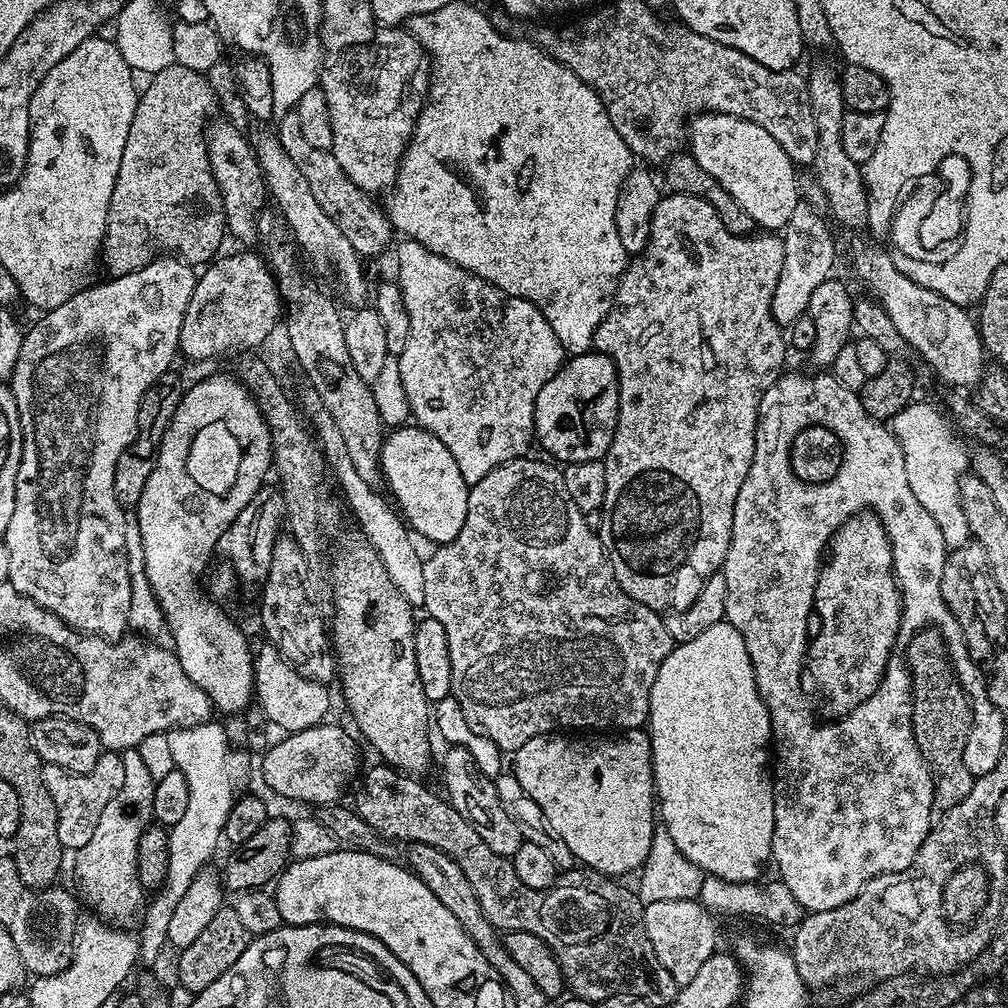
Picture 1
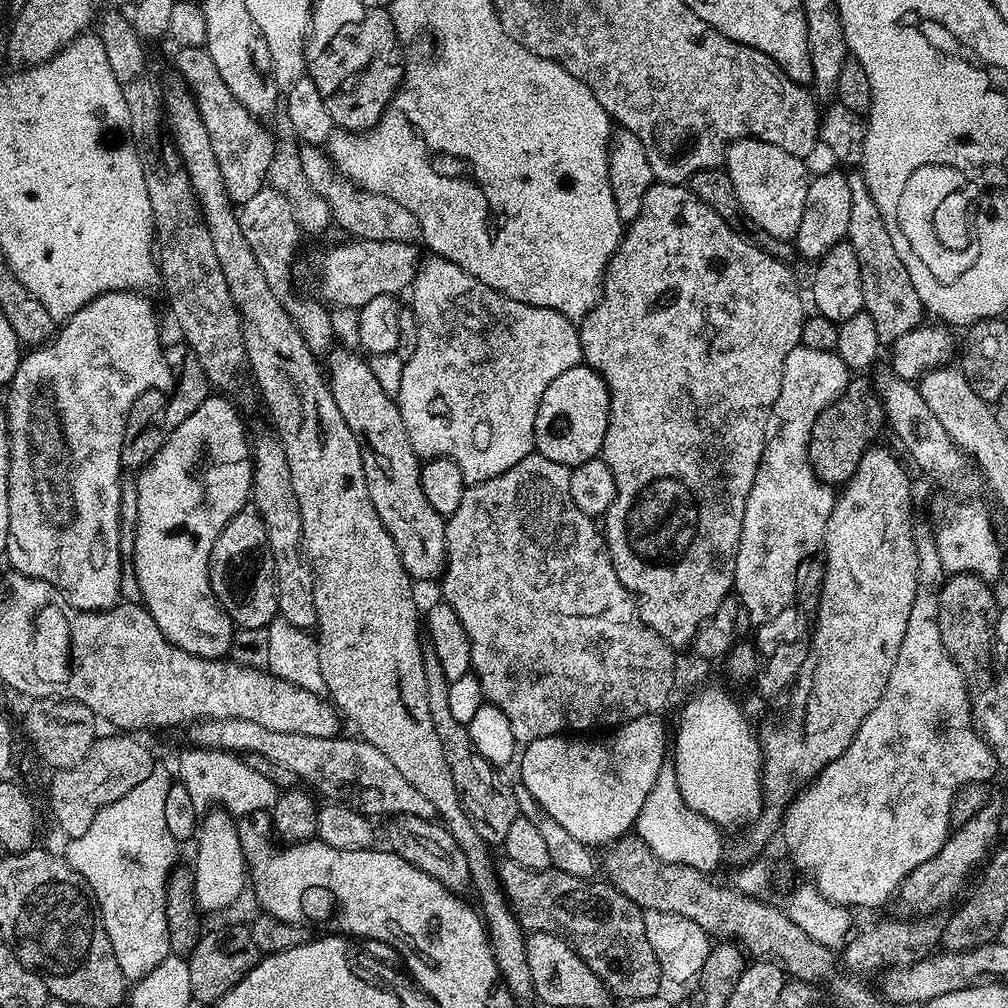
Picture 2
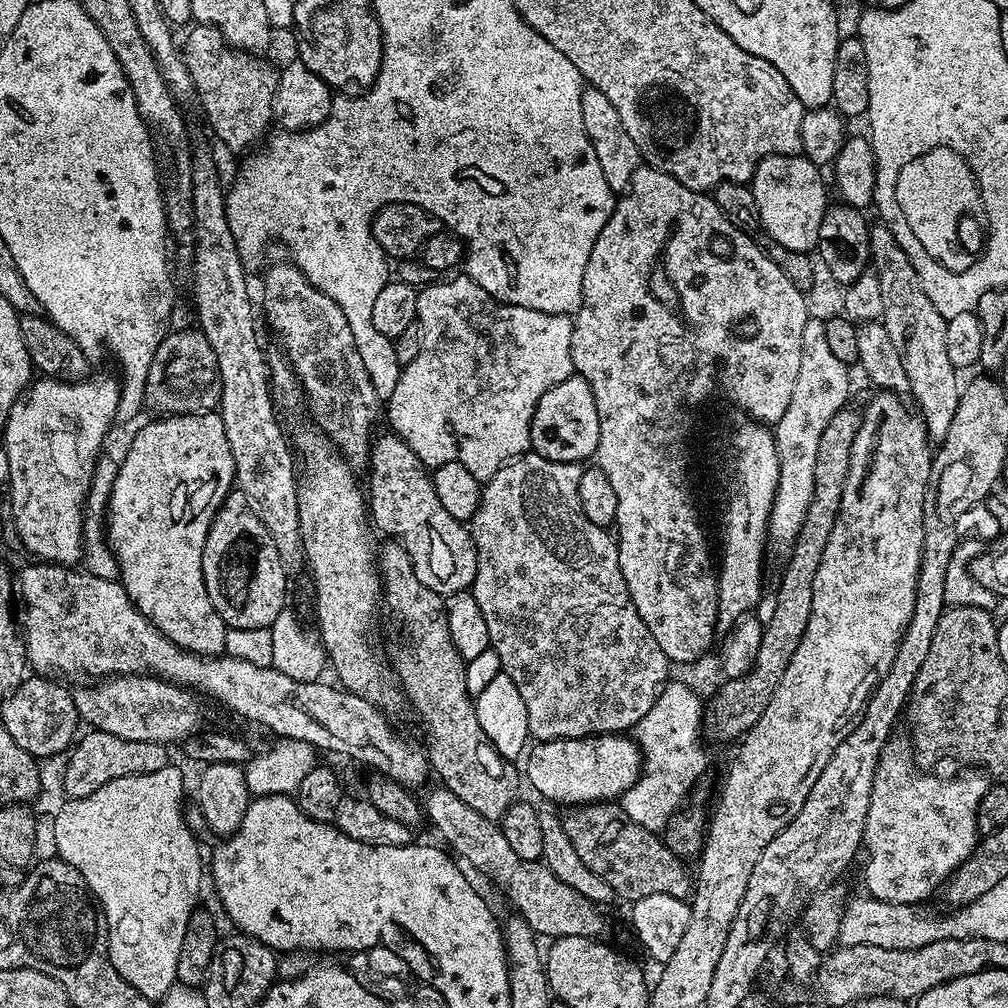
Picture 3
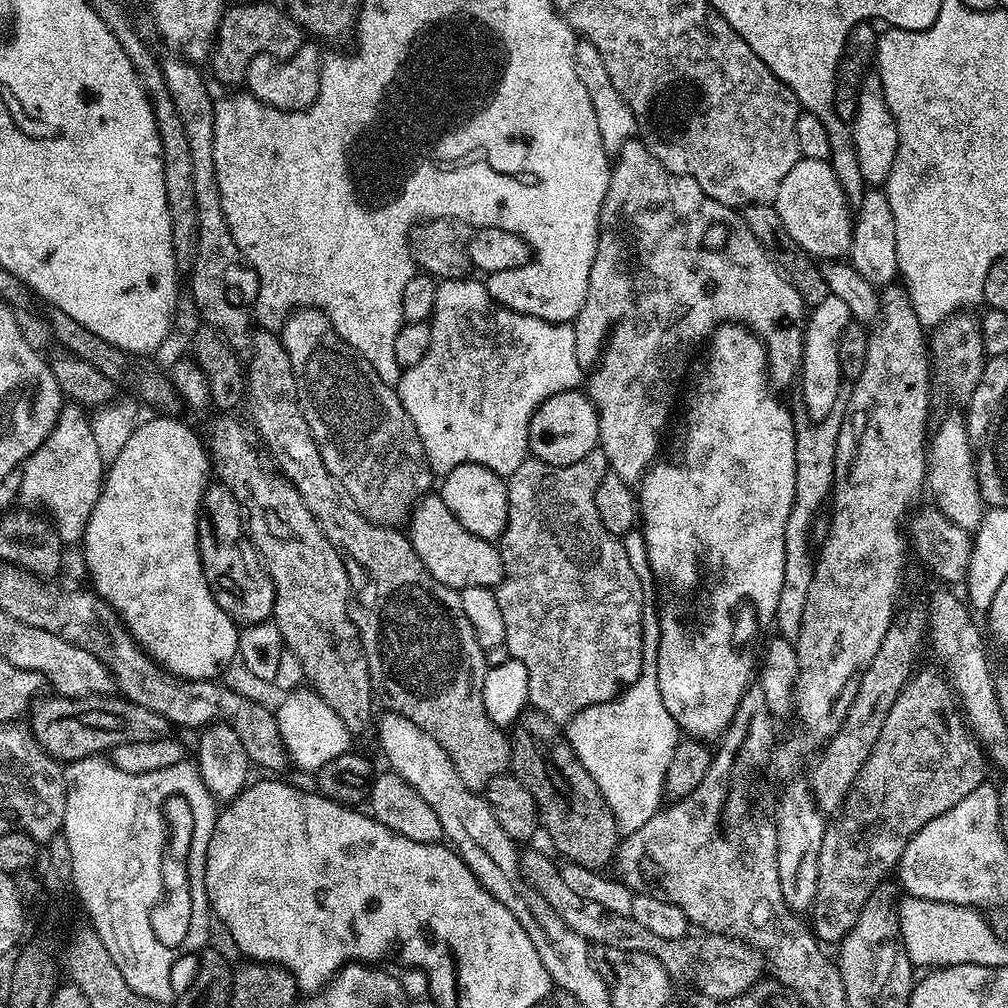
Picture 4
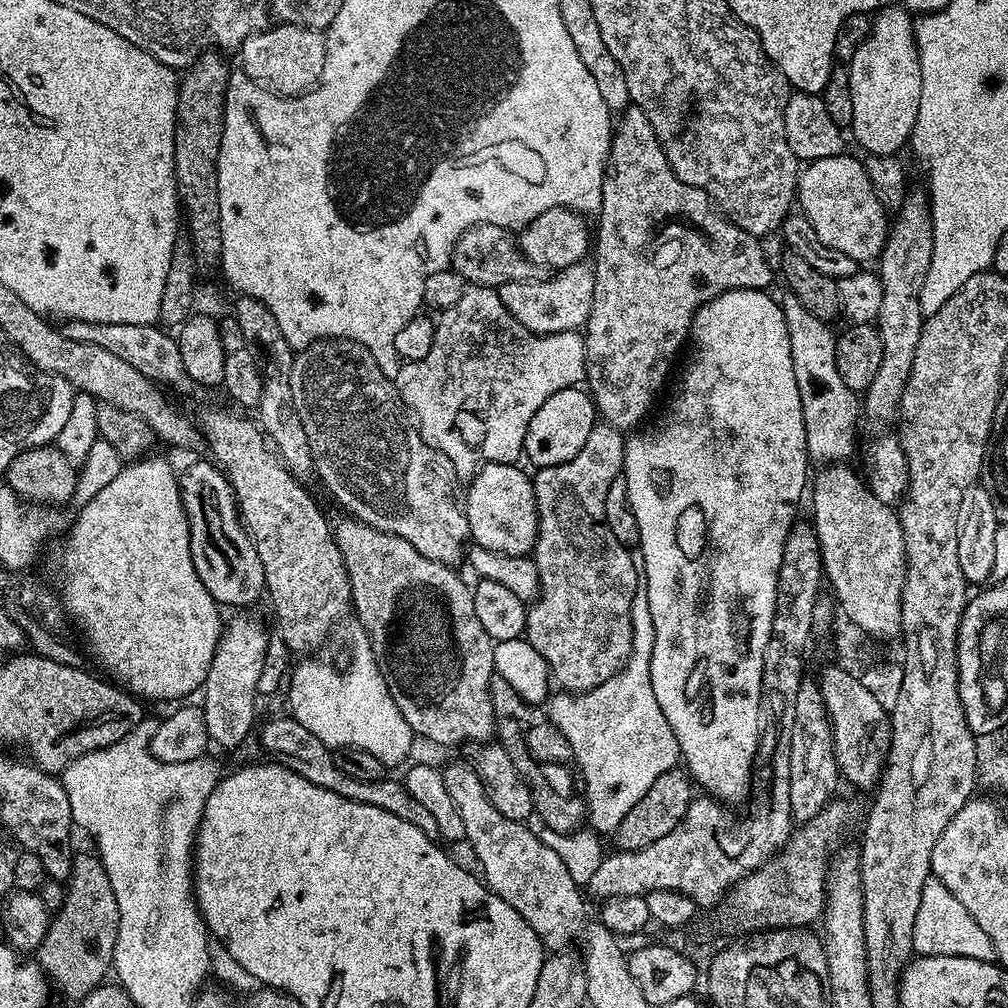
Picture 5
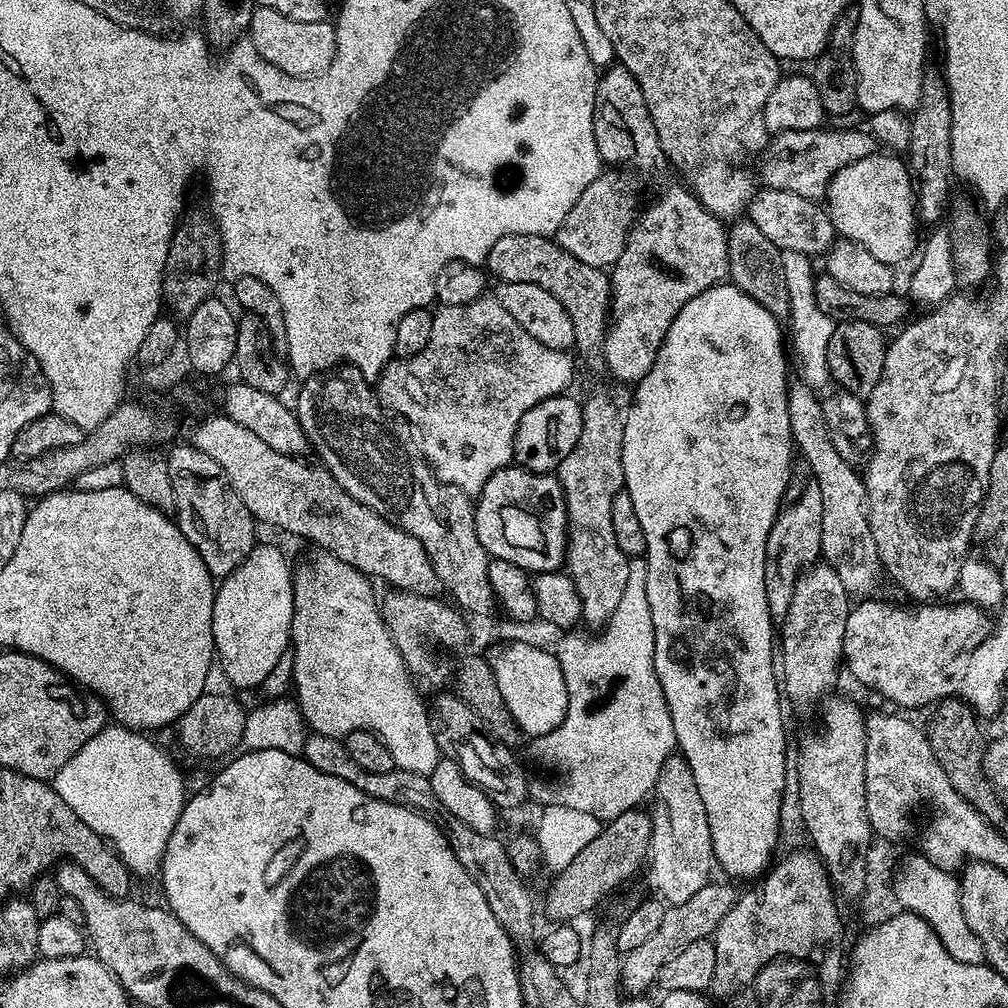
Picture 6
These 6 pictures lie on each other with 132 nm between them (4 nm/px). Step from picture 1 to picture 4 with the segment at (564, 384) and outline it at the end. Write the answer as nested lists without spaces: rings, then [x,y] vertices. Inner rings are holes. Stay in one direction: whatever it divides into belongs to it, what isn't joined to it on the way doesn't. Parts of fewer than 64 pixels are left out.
[[[583,391],[559,392],[536,408],[528,431],[528,447],[537,460],[554,466],[570,466],[597,451],[600,419],[596,407]]]

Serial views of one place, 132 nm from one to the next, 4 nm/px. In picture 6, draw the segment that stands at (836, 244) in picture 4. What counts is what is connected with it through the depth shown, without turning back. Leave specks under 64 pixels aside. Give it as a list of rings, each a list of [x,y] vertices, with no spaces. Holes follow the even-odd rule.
[[[873,154],[838,170],[828,184],[826,211],[843,239],[870,250],[878,262],[899,266],[918,248],[916,189],[907,163],[899,155],[884,155]]]

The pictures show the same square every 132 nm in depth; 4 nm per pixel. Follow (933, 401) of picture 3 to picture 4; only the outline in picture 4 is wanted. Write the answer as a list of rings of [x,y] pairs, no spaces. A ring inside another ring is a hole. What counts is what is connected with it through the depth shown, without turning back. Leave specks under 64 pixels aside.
[[[944,416],[940,425],[935,425],[926,445],[928,453],[928,471],[926,473],[927,491],[932,491],[936,499],[935,507],[954,526],[963,528],[972,534],[980,526],[980,519],[984,516],[986,505],[980,499],[980,487],[976,481],[976,466],[974,463],[973,441],[968,435],[968,425],[965,417]]]

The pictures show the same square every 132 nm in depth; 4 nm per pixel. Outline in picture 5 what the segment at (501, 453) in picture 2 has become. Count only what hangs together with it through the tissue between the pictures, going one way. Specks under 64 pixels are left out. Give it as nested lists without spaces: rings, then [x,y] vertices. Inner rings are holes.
[[[474,284],[465,287],[454,306],[439,313],[430,354],[418,362],[401,363],[394,383],[405,408],[418,421],[420,437],[434,450],[446,454],[454,462],[457,477],[468,482],[489,462],[516,464],[524,451],[530,418],[538,414],[538,406],[558,390],[577,387],[585,379],[585,366],[584,338],[579,331],[549,336],[531,333],[502,304],[497,289]]]

